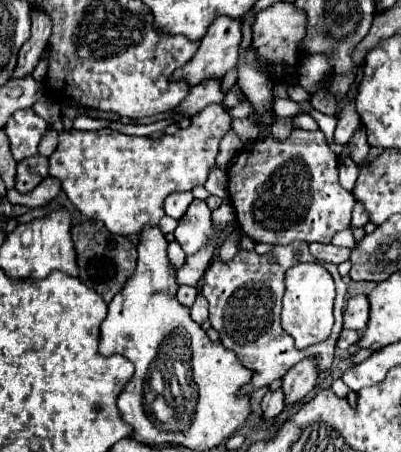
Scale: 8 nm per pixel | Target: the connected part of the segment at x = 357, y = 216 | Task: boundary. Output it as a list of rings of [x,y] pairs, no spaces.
[[[359,200],[355,202],[355,208],[353,208],[353,218],[351,218],[351,226],[365,226],[369,222],[367,218],[367,210],[363,208],[363,204],[359,204]]]

